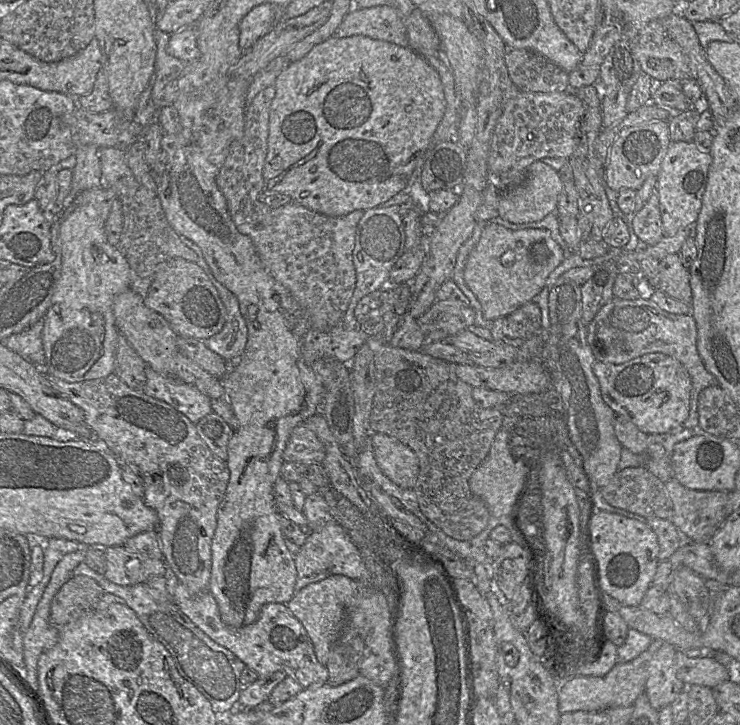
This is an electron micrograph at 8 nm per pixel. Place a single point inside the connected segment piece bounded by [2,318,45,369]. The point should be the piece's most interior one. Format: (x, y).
(28, 344)

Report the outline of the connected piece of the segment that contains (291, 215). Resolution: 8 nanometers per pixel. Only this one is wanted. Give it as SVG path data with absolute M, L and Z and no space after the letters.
M275 85L266 87L246 107L243 134L241 138L231 143L226 159L216 177L216 185L226 199L236 229L251 239L270 274L297 300L307 316L310 329L329 331L344 317L355 289L356 271L352 253L357 225L364 211L355 210L345 216L330 217L293 202L273 208L259 200L259 194L264 190L263 169L268 147L269 110L275 92Z

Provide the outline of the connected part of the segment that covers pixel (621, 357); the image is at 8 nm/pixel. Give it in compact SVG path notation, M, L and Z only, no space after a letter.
M612 297L587 326L587 343L596 361L621 364L648 353L660 352L679 361L691 377L692 388L687 418L681 428L698 427L697 400L706 387L717 383L697 351L697 326L691 314L677 315L662 310L650 299Z

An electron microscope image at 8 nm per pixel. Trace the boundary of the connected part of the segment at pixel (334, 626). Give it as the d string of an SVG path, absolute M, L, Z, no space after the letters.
M331 575L318 582L310 583L296 592L287 603L287 607L305 628L313 645L317 660L326 665L332 645L343 628L350 600L356 593L360 581L344 575Z

